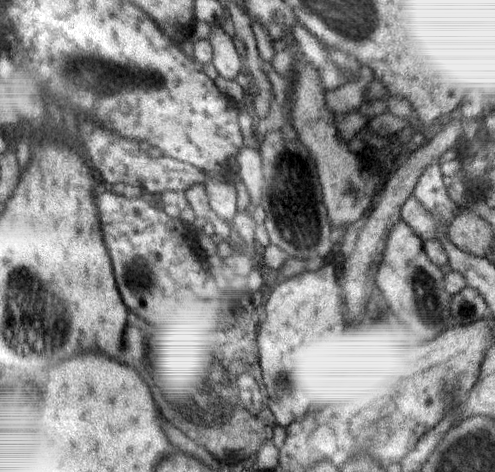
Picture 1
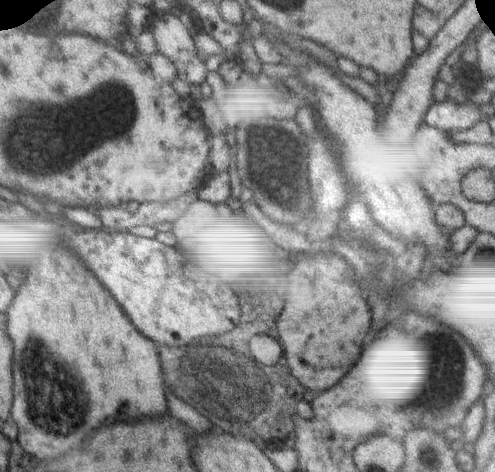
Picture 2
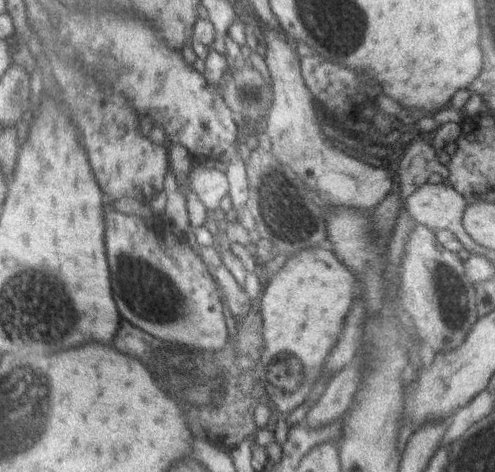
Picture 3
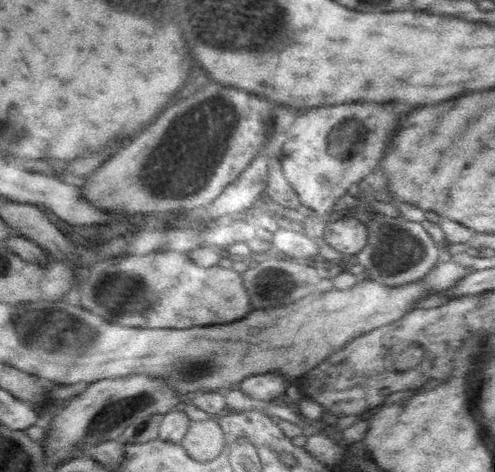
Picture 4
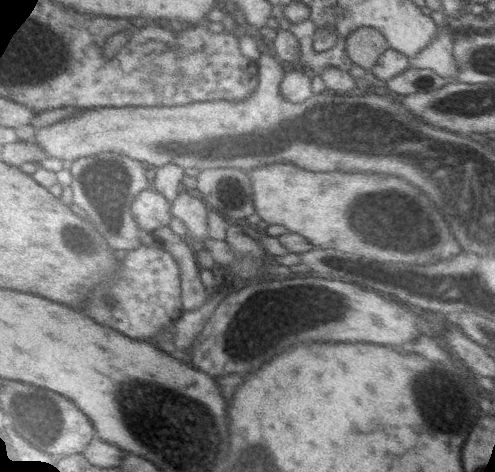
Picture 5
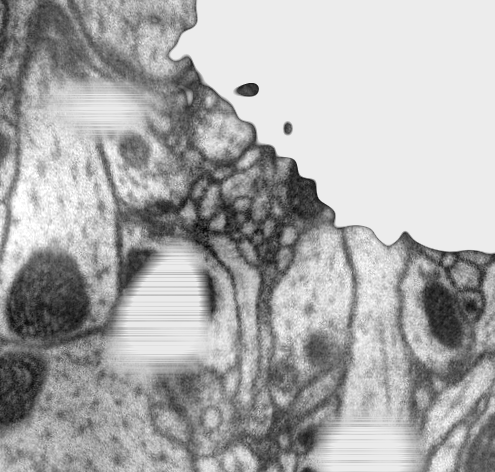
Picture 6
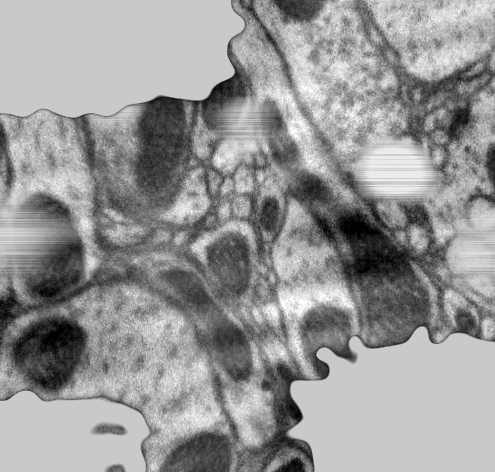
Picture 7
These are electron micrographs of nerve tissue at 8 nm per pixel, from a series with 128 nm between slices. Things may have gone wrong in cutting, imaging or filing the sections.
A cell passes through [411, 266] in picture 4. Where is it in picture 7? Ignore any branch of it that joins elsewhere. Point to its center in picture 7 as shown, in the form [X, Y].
[226, 102]

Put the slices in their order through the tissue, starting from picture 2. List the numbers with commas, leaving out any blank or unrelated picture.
2, 1, 3, 6, 4, 5, 7

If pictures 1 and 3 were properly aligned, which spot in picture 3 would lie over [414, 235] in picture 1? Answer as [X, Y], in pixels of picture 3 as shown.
[426, 223]

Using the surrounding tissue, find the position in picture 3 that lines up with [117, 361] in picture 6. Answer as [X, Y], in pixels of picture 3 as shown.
[121, 363]

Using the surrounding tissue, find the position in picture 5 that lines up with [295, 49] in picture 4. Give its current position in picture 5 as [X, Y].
[140, 386]

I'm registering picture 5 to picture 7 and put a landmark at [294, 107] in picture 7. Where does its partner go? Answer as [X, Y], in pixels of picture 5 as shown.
[156, 122]

